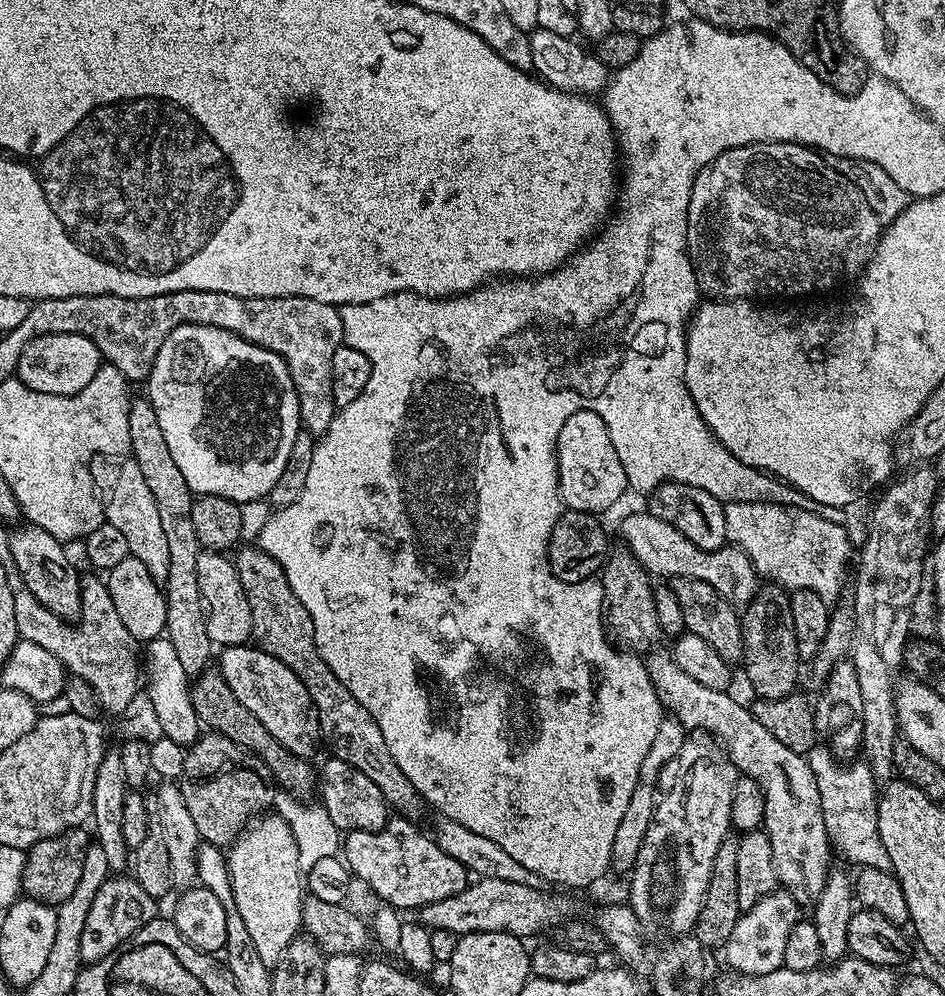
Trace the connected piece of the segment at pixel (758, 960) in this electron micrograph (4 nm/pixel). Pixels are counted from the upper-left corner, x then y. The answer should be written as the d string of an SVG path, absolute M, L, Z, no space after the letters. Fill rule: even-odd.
M777 890L747 909L734 926L730 942L726 942L722 955L728 959L730 967L740 976L762 976L784 967L786 940L790 938L792 927L802 918L801 905L788 892Z

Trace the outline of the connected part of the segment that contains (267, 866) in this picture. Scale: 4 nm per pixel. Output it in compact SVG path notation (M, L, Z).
M268 814L257 819L251 827L240 833L235 844L227 849L226 859L235 907L238 914L242 914L242 922L246 922L246 930L250 933L250 942L254 942L254 950L258 950L258 958L262 958L262 962L271 970L286 954L292 941L297 939L304 923L306 876L300 868L295 836L282 817L277 814Z

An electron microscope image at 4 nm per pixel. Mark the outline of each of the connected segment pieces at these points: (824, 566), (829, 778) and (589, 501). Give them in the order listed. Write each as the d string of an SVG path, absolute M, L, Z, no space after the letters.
M734 502L724 505L728 544L740 548L750 557L757 573L789 591L814 590L823 601L835 603L846 582L846 572L852 554L848 528L830 522L815 511L804 511L793 505L774 503Z
M828 746L812 748L806 759L818 782L822 814L831 847L835 851L837 848L855 866L892 872L890 854L886 854L886 846L882 846L882 834L878 834L878 780L872 775L870 764L852 762L845 766Z
M578 410L564 418L556 443L556 473L560 479L561 505L573 512L601 514L607 508L614 507L623 492L629 491L628 475L622 466L622 458L618 458L618 450L614 450L614 442L610 442L610 430L606 422L602 422L602 418L594 414L594 410Z

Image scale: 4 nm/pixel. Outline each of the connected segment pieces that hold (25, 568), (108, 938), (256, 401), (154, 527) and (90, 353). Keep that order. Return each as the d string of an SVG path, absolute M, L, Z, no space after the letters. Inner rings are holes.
M24 526L21 532L13 531L9 535L10 554L14 558L14 566L22 574L24 584L54 614L72 622L80 615L82 594L80 593L81 573L76 573L72 560L68 557L65 545L58 538L46 534L46 530Z
M113 875L98 890L94 903L90 906L90 915L86 918L86 930L82 930L82 954L81 961L85 965L94 963L95 960L106 958L111 952L115 952L120 945L144 928L148 923L157 919L157 897L146 894L142 886L135 878L127 875Z
M183 324L173 330L162 342L162 350L158 350L158 358L152 367L152 373L146 381L146 399L154 406L154 414L158 414L158 426L162 426L162 434L166 434L166 447L177 464L178 470L182 470L182 478L186 478L186 486L196 496L217 496L232 500L241 506L248 506L251 500L264 500L274 490L275 484L283 478L291 452L298 445L300 432L302 433L302 421L300 418L300 399L294 386L294 378L286 366L286 362L278 354L266 350L262 346L254 346L246 342L241 336L236 336L225 328L214 326L202 326L201 324Z
M128 462L128 465L117 474L108 500L106 496L104 515L107 523L122 530L131 556L143 562L146 570L150 570L150 574L157 582L167 581L170 570L170 549L166 542L166 534L162 531L158 502L154 502L154 494L150 494L150 486L146 486L146 478L142 478L142 470L135 462Z
M43 334L36 336L22 354L18 362L16 376L29 387L42 394L73 396L86 390L102 367L102 357L98 346L82 334Z

